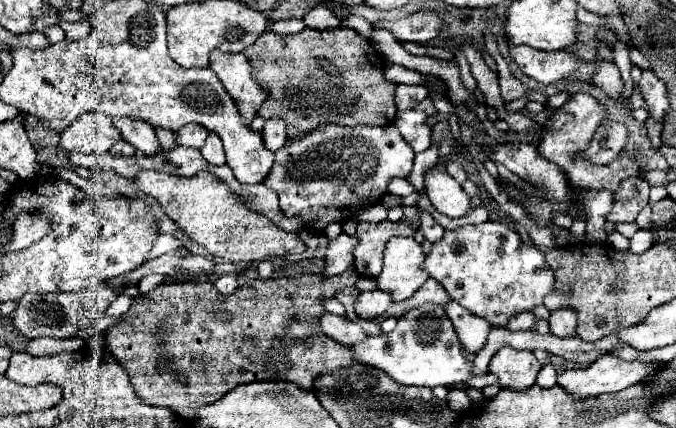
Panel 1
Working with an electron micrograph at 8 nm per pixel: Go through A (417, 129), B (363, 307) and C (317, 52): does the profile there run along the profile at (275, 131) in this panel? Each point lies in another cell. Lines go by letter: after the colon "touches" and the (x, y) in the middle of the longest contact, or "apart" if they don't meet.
A: apart
B: apart
C: touches (283, 123)

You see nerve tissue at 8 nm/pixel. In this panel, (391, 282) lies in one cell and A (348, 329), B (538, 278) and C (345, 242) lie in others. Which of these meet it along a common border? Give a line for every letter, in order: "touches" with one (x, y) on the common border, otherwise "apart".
A: apart
B: touches (423, 268)
C: apart

